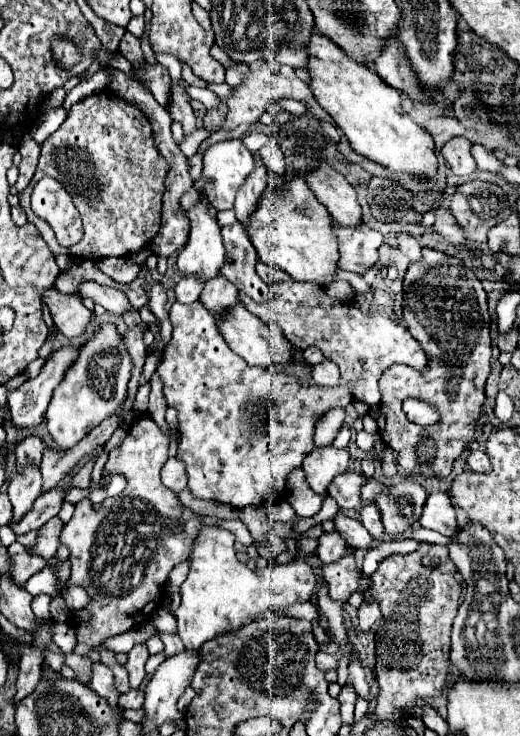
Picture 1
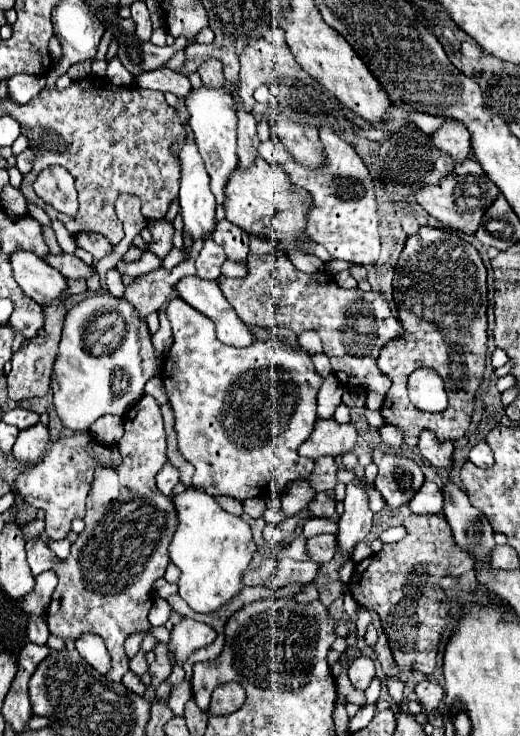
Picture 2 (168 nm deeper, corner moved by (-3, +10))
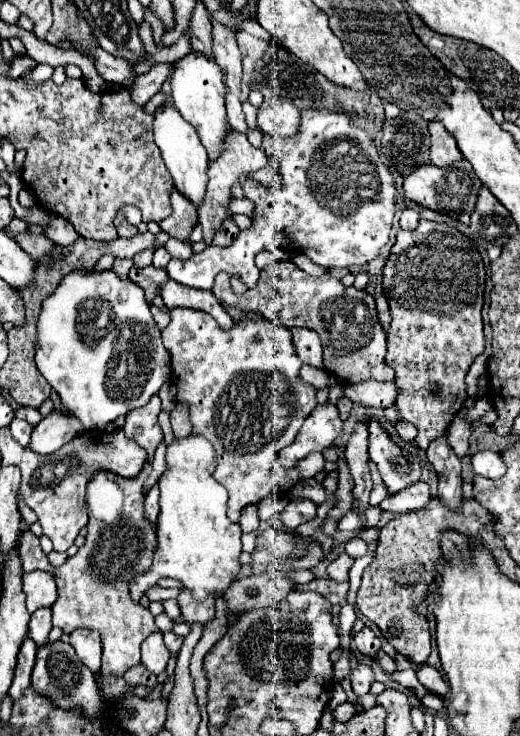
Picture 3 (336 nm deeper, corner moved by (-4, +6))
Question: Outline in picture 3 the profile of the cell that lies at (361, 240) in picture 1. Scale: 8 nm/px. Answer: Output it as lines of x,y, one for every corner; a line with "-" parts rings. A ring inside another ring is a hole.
301,110
301,128
295,138
276,139
263,135
262,150
267,156
275,156
281,164
281,189
266,189
258,185
258,181
246,179
242,183
245,197
255,202
255,216
249,230
241,230
235,244
231,248
209,246
203,252
191,256
191,260
171,260
167,264
167,272
171,280
189,286
211,290
215,284
215,276
219,272
239,272
247,286
253,288
259,278
259,268
255,266
255,256
267,248
283,248
289,252
303,252
315,264
321,266
363,266
379,256
381,248
389,240
393,216
395,216
395,182
385,164
379,158
379,152
373,140
359,128
349,124
349,118
341,112
327,110

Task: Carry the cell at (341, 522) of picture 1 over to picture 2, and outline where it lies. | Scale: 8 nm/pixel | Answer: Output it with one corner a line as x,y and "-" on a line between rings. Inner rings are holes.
318,492
318,494
314,496
314,502
310,502
306,510
308,510
310,516
314,516
314,518
338,520
338,514
336,514
336,502
334,502
332,498
328,498
324,492

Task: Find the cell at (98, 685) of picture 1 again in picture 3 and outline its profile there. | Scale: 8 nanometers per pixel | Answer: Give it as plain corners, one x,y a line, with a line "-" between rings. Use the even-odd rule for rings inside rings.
79,628
79,630
71,632
69,642
75,648
79,660
87,668
91,668
93,672
99,672
99,668
101,668
101,638
99,638
99,632

